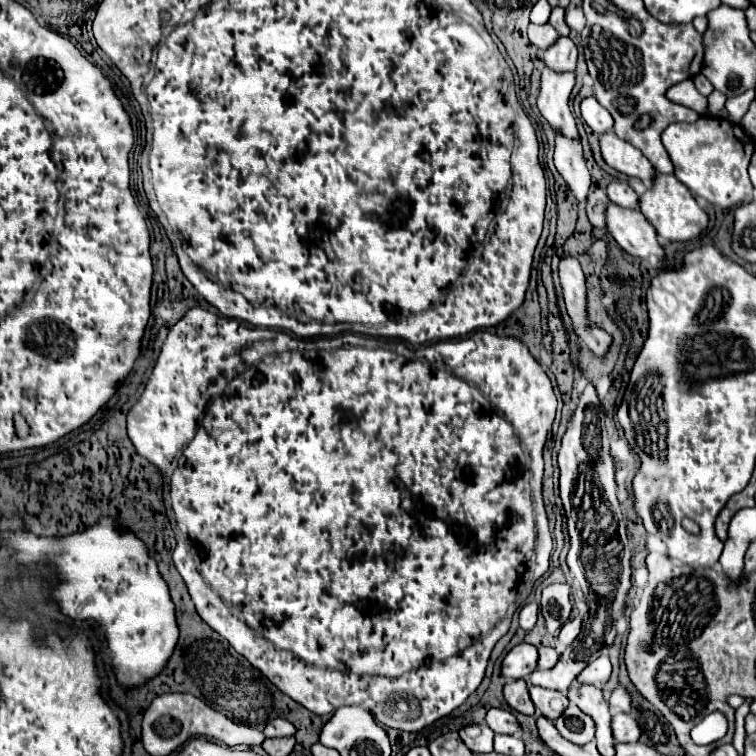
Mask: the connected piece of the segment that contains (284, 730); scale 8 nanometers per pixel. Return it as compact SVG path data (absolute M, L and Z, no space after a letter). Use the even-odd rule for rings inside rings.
M275 717L273 721L267 723L263 733L265 733L265 737L291 737L291 735L295 735L295 727L293 727L293 723L289 723L281 717Z

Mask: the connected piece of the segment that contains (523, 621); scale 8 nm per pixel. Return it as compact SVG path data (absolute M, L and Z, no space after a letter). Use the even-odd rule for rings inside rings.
M527 603L523 609L521 609L521 613L519 613L519 625L523 627L523 629L533 629L535 627L535 623L537 623L537 611L539 611L539 607L537 607L537 603Z

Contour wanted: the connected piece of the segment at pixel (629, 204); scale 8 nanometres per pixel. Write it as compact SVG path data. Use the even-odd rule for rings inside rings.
M613 181L607 187L607 195L609 195L609 201L619 207L627 207L627 209L639 207L639 195L625 181Z

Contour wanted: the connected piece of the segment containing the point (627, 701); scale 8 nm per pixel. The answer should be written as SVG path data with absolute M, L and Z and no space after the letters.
M615 687L615 691L611 693L611 699L608 700L611 711L621 711L624 713L630 713L633 709L631 703L631 697L627 693L625 687Z

